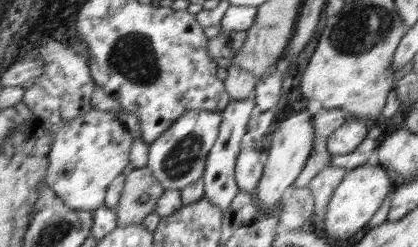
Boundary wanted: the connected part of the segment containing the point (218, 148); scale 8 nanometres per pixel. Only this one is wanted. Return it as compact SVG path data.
M250 95L242 101L231 101L231 104L228 104L221 111L219 134L206 160L205 170L201 177L204 182L205 197L214 205L217 205L222 213L228 209L228 206L240 191L235 180L235 163L242 148L242 140L247 133L247 125L251 120L251 113L254 111L255 105L256 103Z

